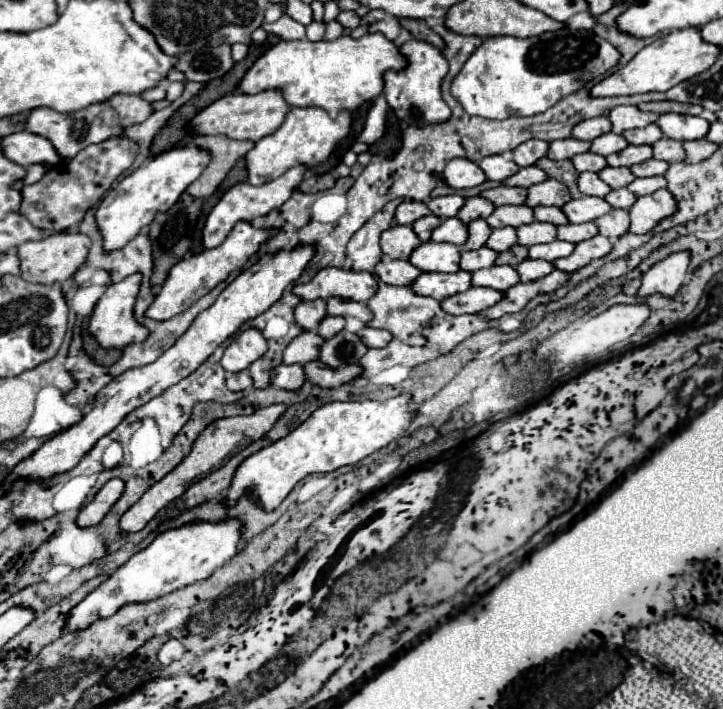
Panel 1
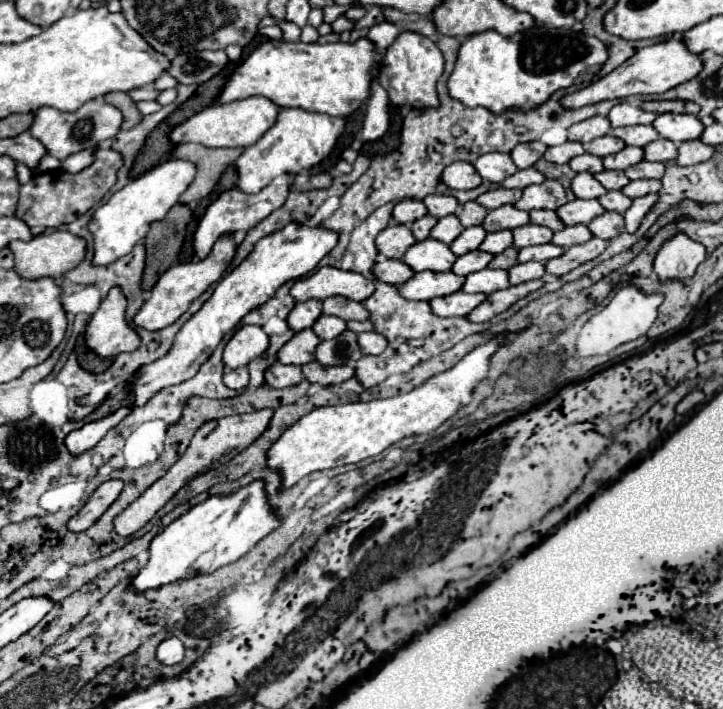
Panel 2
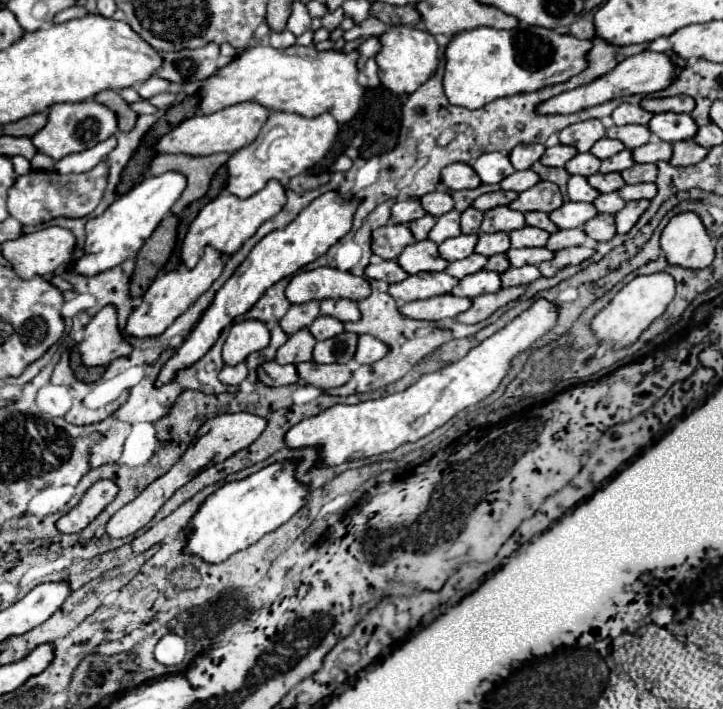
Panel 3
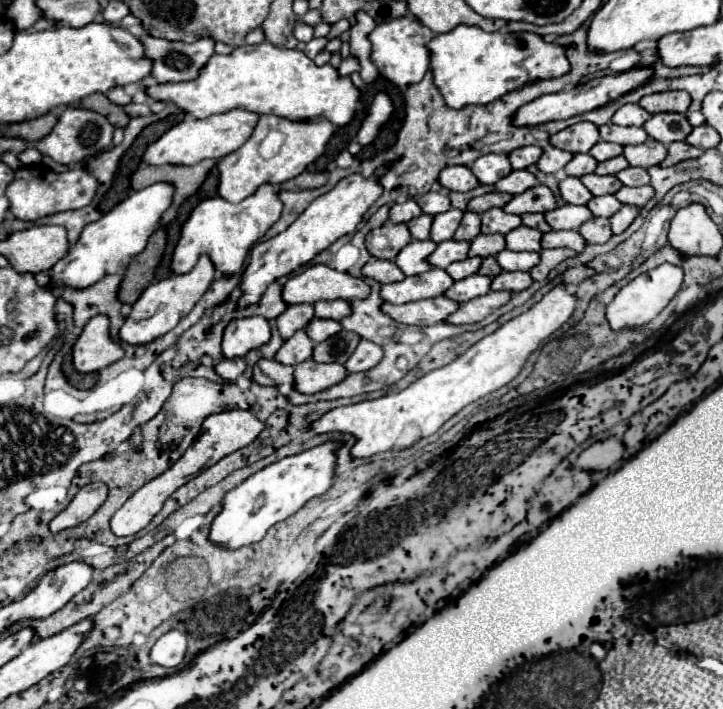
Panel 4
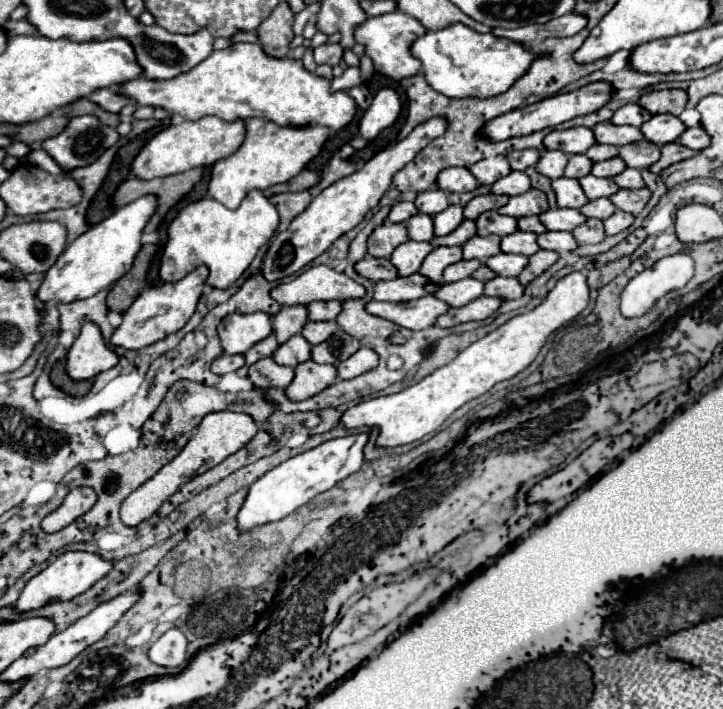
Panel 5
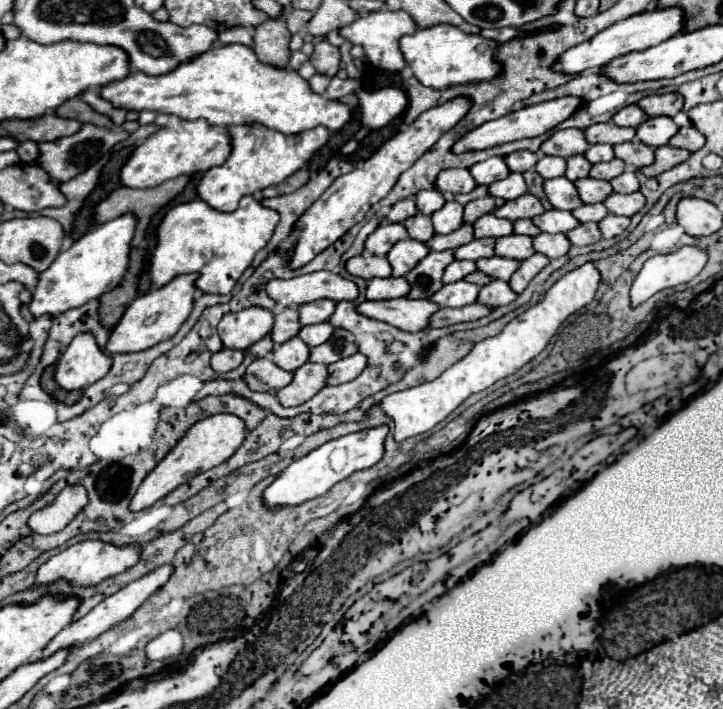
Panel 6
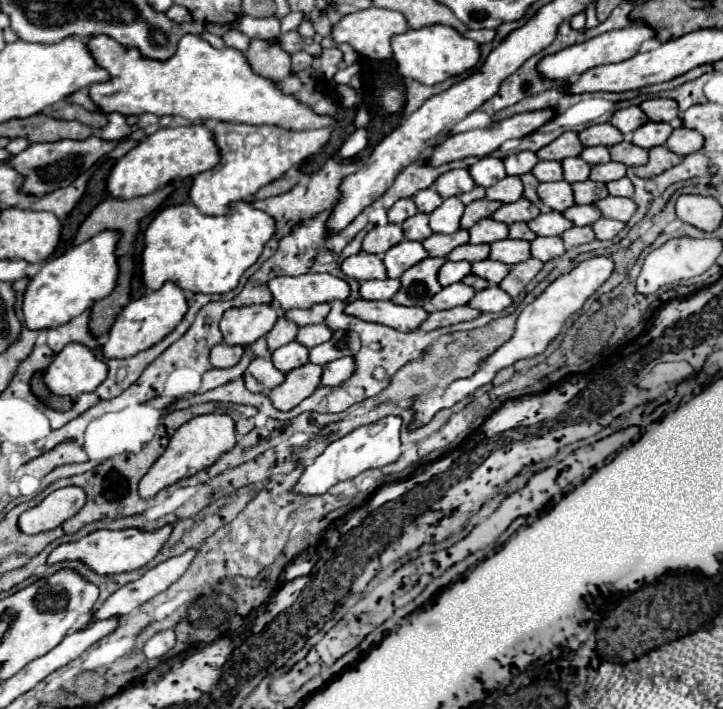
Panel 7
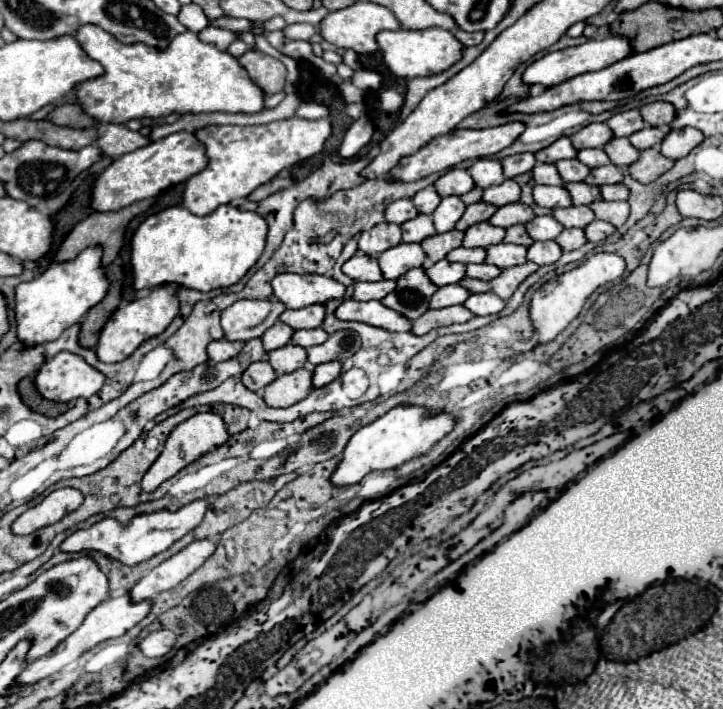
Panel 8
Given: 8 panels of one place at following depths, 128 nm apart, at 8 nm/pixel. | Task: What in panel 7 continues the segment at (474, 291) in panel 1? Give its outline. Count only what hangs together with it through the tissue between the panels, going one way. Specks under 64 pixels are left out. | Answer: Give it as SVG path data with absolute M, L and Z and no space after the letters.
M356 300L356 302L350 302L344 308L344 312L348 312L348 316L356 316L360 320L396 328L398 332L416 330L428 316L428 312L424 308L396 306L390 300L374 300L374 302Z

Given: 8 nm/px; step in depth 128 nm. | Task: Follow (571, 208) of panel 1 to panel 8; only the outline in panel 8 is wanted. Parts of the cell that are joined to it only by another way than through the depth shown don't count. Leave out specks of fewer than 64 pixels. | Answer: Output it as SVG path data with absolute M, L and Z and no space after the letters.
M536 216L526 224L526 232L532 240L554 240L564 226L554 216Z

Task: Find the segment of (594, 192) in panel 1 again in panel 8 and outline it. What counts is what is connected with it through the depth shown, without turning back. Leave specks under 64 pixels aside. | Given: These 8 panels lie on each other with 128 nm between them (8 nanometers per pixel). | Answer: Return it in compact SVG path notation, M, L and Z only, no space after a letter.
M534 186L534 202L544 208L572 206L570 194L564 186Z

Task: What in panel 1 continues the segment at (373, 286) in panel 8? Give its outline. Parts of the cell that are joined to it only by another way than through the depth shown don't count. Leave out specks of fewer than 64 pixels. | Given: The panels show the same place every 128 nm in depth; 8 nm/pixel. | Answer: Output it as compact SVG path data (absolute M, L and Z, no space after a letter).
M458 270L454 274L436 274L436 272L422 272L412 284L412 292L418 296L430 296L434 300L444 300L448 296L454 296L458 292L464 292L470 288L470 272Z

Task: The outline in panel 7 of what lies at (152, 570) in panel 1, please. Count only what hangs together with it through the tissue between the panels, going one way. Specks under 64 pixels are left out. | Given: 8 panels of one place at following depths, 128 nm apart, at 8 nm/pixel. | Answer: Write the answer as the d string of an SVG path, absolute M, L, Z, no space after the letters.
M386 416L374 424L368 426L360 426L354 432L350 432L348 436L332 442L324 454L320 454L310 466L304 468L304 474L300 476L294 492L300 494L324 494L326 490L330 490L334 484L342 482L342 480L350 480L354 476L358 476L360 472L368 470L368 468L382 468L386 464L392 464L400 458L402 452L402 442L400 442L400 428L402 428L402 418L400 416Z

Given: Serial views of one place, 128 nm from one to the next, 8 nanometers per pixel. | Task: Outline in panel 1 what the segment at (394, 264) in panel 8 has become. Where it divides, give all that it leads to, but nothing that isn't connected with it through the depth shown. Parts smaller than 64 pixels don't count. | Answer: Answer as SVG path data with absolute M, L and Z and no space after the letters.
M424 242L412 254L410 262L422 272L458 272L460 266L460 248L454 244Z

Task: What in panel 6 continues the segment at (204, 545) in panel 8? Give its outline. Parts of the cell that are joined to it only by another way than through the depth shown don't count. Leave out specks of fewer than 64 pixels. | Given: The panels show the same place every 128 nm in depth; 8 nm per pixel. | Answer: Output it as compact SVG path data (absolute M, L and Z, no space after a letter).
M164 564L164 566L160 566L160 568L152 570L152 572L148 572L148 574L142 576L140 580L134 580L132 584L120 588L116 594L104 598L104 600L102 600L96 608L92 608L84 618L80 618L80 620L72 622L70 626L66 626L66 628L44 648L44 652L42 652L40 658L48 658L50 654L54 654L54 652L58 652L58 650L62 650L62 648L68 648L68 646L82 646L82 644L86 644L88 640L92 640L92 638L100 636L102 632L106 632L108 628L112 628L114 624L126 620L130 614L134 614L134 610L136 610L146 598L150 598L156 590L160 590L160 588L168 582L168 578L172 576L172 572L174 572L174 566L172 566L172 564Z

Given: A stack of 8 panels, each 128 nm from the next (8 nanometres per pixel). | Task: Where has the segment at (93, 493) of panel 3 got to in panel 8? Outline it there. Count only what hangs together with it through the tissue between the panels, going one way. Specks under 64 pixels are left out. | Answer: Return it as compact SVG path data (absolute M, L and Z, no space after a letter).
M60 488L50 492L40 504L26 510L14 524L12 532L18 536L32 534L38 528L50 526L58 520L62 520L66 514L74 512L84 502L84 496L76 488Z

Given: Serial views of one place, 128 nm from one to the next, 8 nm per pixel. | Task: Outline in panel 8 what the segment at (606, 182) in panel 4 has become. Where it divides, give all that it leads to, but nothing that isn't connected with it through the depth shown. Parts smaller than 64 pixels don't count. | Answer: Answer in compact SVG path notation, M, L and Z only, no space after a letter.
M576 182L576 184L564 184L564 188L568 190L572 204L574 206L588 206L596 200L602 200L600 188L598 186L590 186L586 182Z

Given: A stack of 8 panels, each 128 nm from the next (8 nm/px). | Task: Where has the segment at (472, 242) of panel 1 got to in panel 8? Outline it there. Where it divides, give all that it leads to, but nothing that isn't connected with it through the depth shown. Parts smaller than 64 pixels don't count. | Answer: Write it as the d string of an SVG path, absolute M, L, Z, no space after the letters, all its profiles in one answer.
M412 268L396 282L396 292L390 292L380 300L386 308L400 312L408 320L416 320L428 310L428 302L432 294L438 290L426 276L424 268Z

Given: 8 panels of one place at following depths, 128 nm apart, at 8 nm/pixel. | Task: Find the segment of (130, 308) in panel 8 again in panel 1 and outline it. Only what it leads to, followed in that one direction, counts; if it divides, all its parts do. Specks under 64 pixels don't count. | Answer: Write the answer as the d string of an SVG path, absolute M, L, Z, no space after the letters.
M238 222L230 230L230 234L226 236L226 240L220 246L216 246L212 250L204 250L200 254L188 254L188 256L184 256L168 272L166 282L162 284L162 288L156 294L156 298L150 304L150 308L146 310L146 318L164 322L164 320L170 320L172 316L188 310L198 298L202 298L204 294L208 294L216 284L224 282L234 270L240 270L248 262L248 258L260 248L260 244L264 240L268 240L270 236L274 236L274 234L276 234L276 230L272 230L272 228L268 228L268 230L266 228L254 228L248 222Z

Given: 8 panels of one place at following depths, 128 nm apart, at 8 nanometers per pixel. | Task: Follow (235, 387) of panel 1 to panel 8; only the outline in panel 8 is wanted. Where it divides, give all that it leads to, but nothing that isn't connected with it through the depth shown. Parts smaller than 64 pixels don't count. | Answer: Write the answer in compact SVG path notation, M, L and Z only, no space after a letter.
M226 338L222 340L214 340L208 344L208 358L214 360L214 362L224 362L224 360L230 360L234 358L240 350L242 350L242 342L230 342Z

